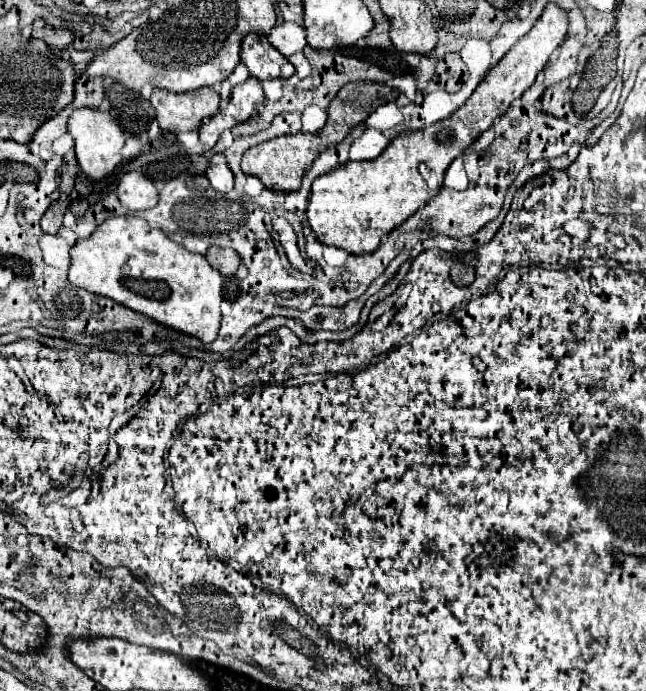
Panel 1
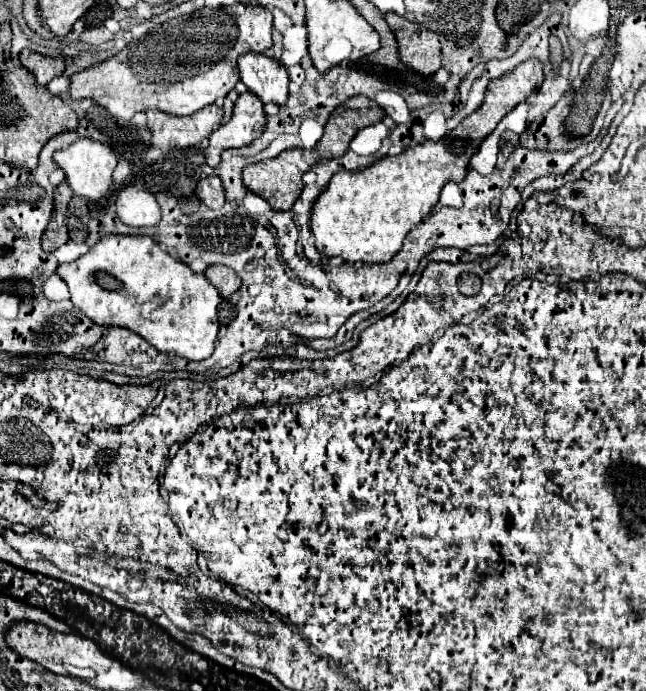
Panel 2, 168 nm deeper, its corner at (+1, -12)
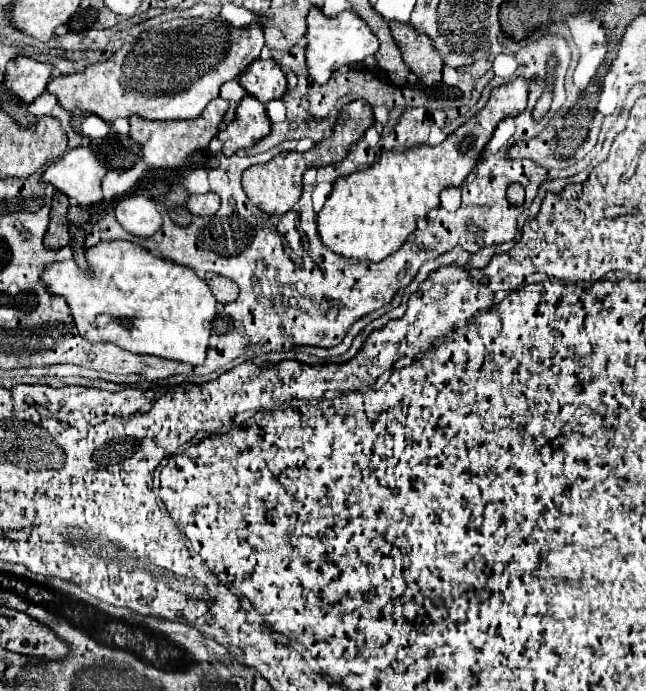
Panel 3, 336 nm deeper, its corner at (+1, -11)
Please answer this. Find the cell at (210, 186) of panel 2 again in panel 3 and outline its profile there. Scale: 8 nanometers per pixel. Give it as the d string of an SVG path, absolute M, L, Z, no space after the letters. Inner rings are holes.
M205 193L205 195L191 195L187 209L197 217L209 217L219 211L219 199L217 193Z

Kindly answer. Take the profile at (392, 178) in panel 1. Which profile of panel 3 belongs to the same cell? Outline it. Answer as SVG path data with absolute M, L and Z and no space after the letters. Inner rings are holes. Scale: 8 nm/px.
M515 79L491 91L487 105L441 145L417 145L403 153L383 153L381 159L359 173L337 179L325 207L317 215L321 241L333 251L349 259L381 261L397 251L405 239L417 229L417 219L439 207L439 193L447 187L459 187L477 165L481 151L489 143L499 121L517 117L527 107L525 79Z

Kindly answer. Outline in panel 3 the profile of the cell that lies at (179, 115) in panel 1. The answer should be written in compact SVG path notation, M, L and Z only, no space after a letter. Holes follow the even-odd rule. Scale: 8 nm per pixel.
M221 97L213 99L213 103L209 103L209 107L205 107L205 111L197 117L197 119L185 119L185 121L147 121L141 119L137 115L133 115L131 121L131 139L135 139L141 145L141 153L143 153L143 161L149 167L157 167L157 169L179 169L187 163L187 159L199 151L199 149L207 149L209 141L219 133L219 127L223 123L223 115L227 111L229 103Z

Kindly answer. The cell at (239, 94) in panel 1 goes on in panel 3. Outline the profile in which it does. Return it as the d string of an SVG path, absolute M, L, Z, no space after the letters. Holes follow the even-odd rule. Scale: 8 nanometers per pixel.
M247 95L237 107L235 121L231 121L219 133L219 137L225 143L223 153L233 155L237 149L251 147L259 139L269 135L269 131L271 131L271 121L267 117L265 105L261 101L257 101L257 99L253 99L251 95Z

